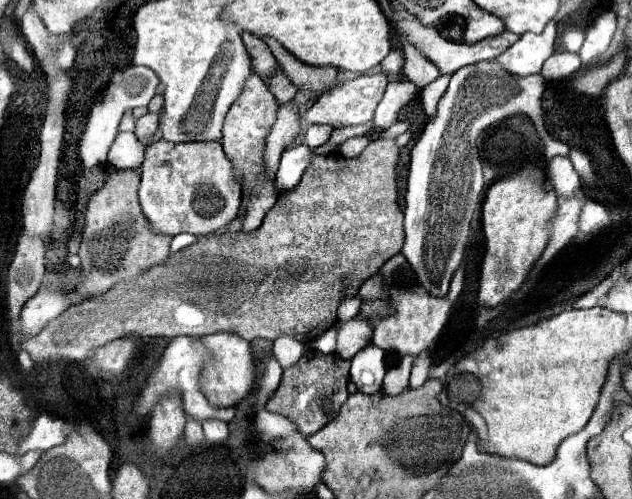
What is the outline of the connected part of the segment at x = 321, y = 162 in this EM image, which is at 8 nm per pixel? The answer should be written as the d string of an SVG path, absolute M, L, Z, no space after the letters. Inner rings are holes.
M371 140L369 146L365 148L365 152L357 158L343 158L341 154L327 154L321 156L317 154L313 158L313 162L309 164L309 168L305 170L301 182L297 184L297 188L289 190L289 192L281 192L279 200L275 202L275 206L267 212L261 228L257 228L257 232L223 232L223 234L209 234L203 238L197 238L195 244L175 252L169 256L169 260L165 260L165 264L155 264L155 268L149 268L149 272L143 272L141 276L133 278L133 280L125 280L121 284L115 284L109 292L101 294L101 296L91 296L85 298L83 302L71 306L69 310L65 310L61 316L57 316L55 320L51 320L37 336L31 336L29 340L25 340L21 346L31 354L31 358L35 362L43 362L43 360L69 360L69 362L83 362L89 356L93 356L93 352L97 352L97 348L117 340L117 338L127 338L127 336L161 336L161 338L175 338L175 336L205 336L205 334L213 334L213 332L235 332L245 340L255 340L255 338L267 338L267 340L277 340L279 336L291 336L295 340L301 340L305 344L311 344L317 336L321 336L329 326L335 324L337 316L337 304L341 302L341 298L345 294L355 294L361 286L361 282L365 282L369 276L373 276L377 272L377 268L381 268L381 264L385 264L391 256L399 254L399 250L403 248L403 212L397 204L397 182L395 182L395 166L397 166L397 158L399 158L399 148L395 146L395 140Z

